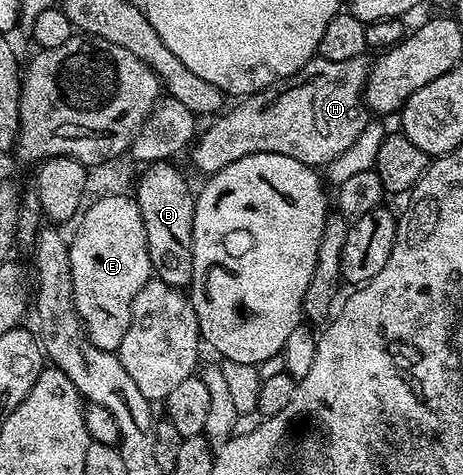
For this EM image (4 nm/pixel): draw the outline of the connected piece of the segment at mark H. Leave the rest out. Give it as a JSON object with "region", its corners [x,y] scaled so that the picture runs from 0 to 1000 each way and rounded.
{"region":[[[788,114],[765,118],[760,126],[698,126],[678,118],[663,135],[654,135],[654,143],[646,143],[646,152],[592,181],[568,185],[555,198],[523,204],[514,223],[497,221],[467,242],[436,286],[432,280],[415,301],[404,331],[441,371],[471,366],[490,354],[490,345],[508,345],[508,337],[525,337],[525,328],[553,324],[629,328],[629,337],[646,337],[678,354],[708,352],[775,291],[784,269],[799,263],[801,240],[788,219],[788,171],[801,137],[799,124],[793,124]]]}

